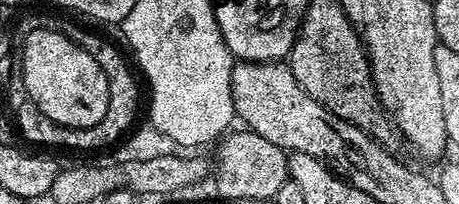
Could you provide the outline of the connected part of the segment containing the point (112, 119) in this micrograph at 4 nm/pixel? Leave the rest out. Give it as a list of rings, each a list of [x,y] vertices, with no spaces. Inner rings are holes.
[[[97,31],[93,34],[93,53],[97,53],[97,57],[101,57],[99,67],[103,67],[103,71],[111,75],[107,115],[103,115],[103,119],[99,119],[99,123],[95,123],[95,127],[68,129],[65,125],[56,125],[51,119],[44,117],[37,110],[36,105],[25,103],[25,106],[17,113],[17,129],[33,144],[33,147],[58,145],[61,149],[105,149],[108,145],[115,144],[125,132],[128,134],[134,128],[133,120],[137,117],[137,104],[141,101],[141,93],[137,90],[137,81],[133,78],[134,70],[131,65],[131,70],[129,70],[129,65],[121,58],[120,51],[115,46],[108,45],[105,42],[105,37]]]

